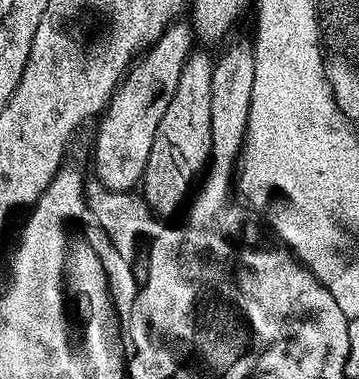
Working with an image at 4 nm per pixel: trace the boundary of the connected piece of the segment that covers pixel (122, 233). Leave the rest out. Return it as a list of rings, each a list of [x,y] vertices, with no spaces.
[[[95,177],[84,182],[84,202],[87,212],[106,231],[114,248],[132,264],[138,283],[144,284],[148,274],[147,251],[162,228],[159,218],[152,212],[141,194],[134,191],[112,192]]]

